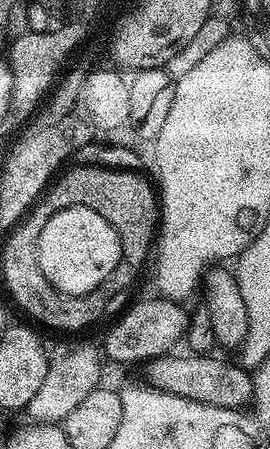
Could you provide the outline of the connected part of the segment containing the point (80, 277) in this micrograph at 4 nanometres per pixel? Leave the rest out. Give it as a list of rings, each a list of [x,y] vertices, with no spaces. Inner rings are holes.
[[[75,207],[47,223],[39,242],[39,255],[51,287],[63,295],[87,295],[100,287],[105,277],[120,270],[122,249],[118,233],[105,218],[90,209]]]

